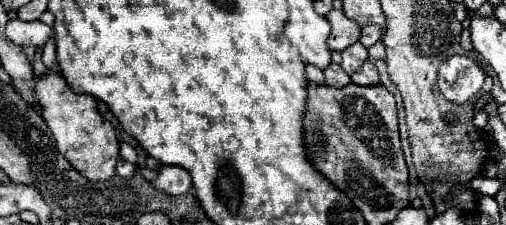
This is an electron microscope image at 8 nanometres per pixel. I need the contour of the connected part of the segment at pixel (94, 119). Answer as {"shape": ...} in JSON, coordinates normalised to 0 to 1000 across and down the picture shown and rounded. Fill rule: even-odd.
{"shape":[[[97,298],[85,333],[69,324],[69,440],[81,476],[81,511],[93,564],[113,627],[117,680],[176,804],[219,796],[235,707],[235,627],[223,556],[192,493],[192,449],[180,422],[140,413],[136,378],[125,360],[109,298]]]}

